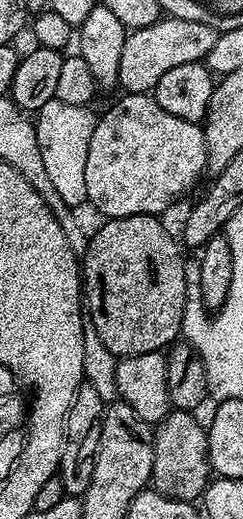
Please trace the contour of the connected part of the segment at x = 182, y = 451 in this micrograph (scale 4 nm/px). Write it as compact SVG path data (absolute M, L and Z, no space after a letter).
M173 409L158 423L154 430L154 464L152 465L151 489L162 496L179 502L195 503L203 499L210 481L208 464L208 432L205 423L196 419L191 410Z

